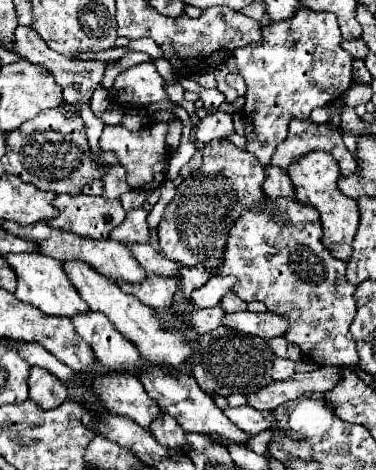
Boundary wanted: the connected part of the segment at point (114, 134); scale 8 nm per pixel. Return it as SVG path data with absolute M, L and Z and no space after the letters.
M156 122L156 124L148 124L146 128L138 130L138 132L130 132L124 126L116 124L116 126L104 126L104 132L100 136L100 146L102 150L112 150L116 154L116 158L120 160L120 164L126 168L128 172L128 184L134 190L156 190L162 186L162 182L166 180L166 138L168 132L168 124L166 122Z

